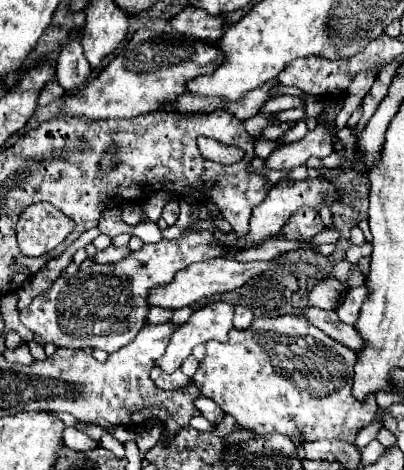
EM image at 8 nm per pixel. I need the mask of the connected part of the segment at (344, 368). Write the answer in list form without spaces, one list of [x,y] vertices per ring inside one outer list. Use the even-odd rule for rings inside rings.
[[[284,314],[276,318],[256,318],[246,330],[232,328],[228,332],[228,342],[206,342],[206,358],[200,362],[192,380],[200,388],[202,396],[212,398],[226,414],[234,416],[236,422],[254,434],[264,436],[278,432],[302,442],[320,438],[354,442],[356,432],[370,424],[378,410],[374,394],[368,394],[364,402],[352,396],[356,362],[356,352],[344,348],[340,342],[308,324],[304,316]]]

